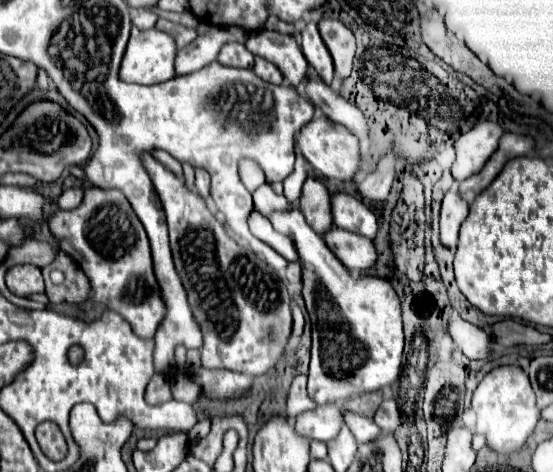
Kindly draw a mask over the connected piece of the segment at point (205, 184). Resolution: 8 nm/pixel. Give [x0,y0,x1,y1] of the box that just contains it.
[194,168,210,198]

